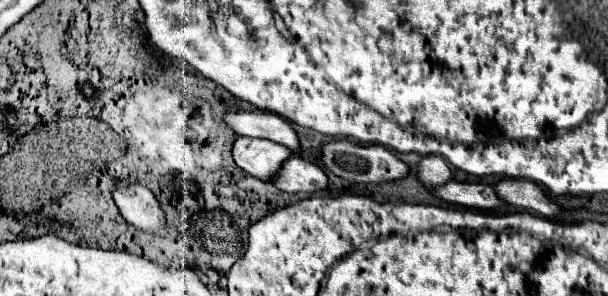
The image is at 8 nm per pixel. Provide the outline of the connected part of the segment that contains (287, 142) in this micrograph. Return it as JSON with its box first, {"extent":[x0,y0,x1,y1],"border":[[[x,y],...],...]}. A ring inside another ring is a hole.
{"extent":[225,111,301,153],"border":[[[231,111],[225,115],[225,121],[237,135],[263,137],[275,143],[289,147],[293,153],[301,153],[299,135],[293,127],[279,115],[273,113],[251,113],[251,111]]]}

